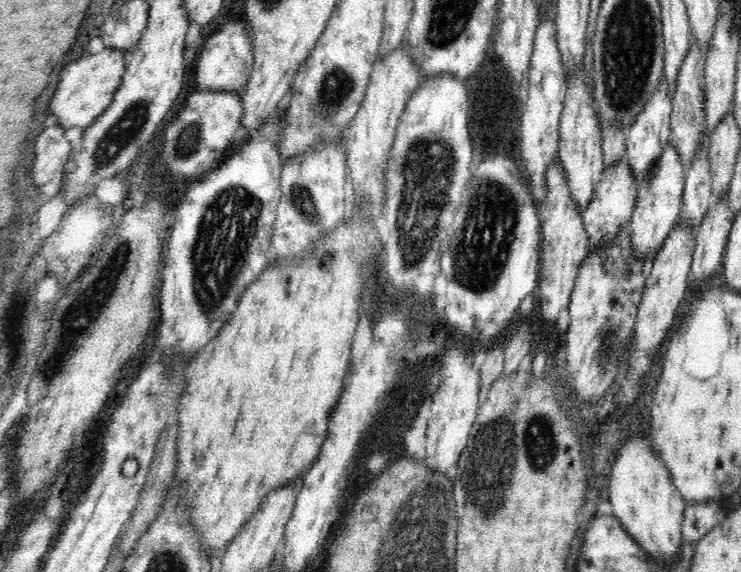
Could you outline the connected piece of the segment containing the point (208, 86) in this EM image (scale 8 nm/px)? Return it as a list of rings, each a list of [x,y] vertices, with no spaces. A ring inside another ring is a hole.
[[[232,22],[212,34],[196,64],[196,82],[204,92],[239,92],[245,89],[253,69],[253,42],[242,22]]]

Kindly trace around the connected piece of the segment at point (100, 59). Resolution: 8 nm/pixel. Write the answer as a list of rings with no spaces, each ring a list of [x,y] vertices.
[[[105,48],[98,54],[84,56],[78,62],[70,62],[62,70],[58,88],[56,88],[52,102],[50,102],[50,112],[56,116],[58,125],[65,130],[80,128],[80,126],[84,128],[90,126],[96,117],[100,117],[100,114],[104,114],[104,110],[108,110],[108,106],[114,102],[116,90],[120,88],[123,80],[122,76],[126,70],[123,57],[126,52],[131,52],[131,49],[112,50]]]

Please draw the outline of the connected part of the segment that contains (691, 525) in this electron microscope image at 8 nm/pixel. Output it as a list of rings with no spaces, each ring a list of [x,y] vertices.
[[[720,501],[685,502],[681,531],[684,540],[692,544],[692,551],[695,552],[696,543],[707,532],[710,532],[721,520],[724,520],[725,505],[720,503]]]

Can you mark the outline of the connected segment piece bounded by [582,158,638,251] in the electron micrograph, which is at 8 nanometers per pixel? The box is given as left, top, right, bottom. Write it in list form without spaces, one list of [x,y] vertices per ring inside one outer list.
[[[626,158],[603,168],[602,178],[595,186],[588,208],[582,214],[583,226],[589,236],[589,251],[597,249],[599,244],[608,244],[608,238],[612,238],[620,227],[630,224],[637,203],[637,187]]]

